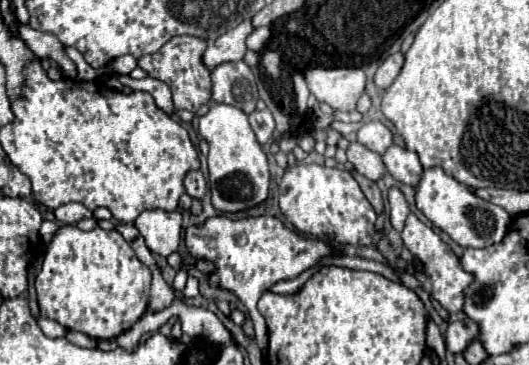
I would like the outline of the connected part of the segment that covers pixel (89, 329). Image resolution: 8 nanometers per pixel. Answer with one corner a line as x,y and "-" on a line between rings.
60,226
54,234
40,274
36,276
36,292
40,314
48,320
62,324
66,330
78,330
88,334
94,340
112,340
134,326
148,308
152,272
142,264
130,244
116,230
102,230
96,226
90,232
82,232
76,226

